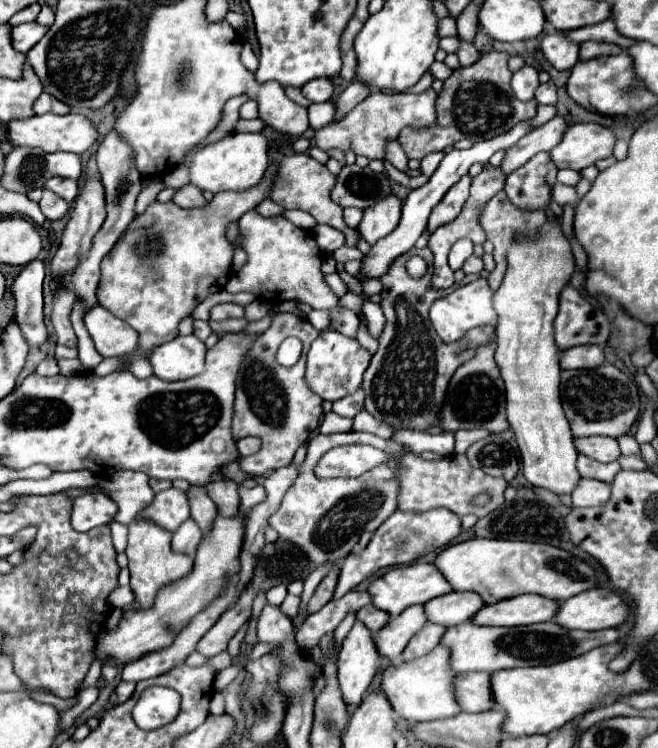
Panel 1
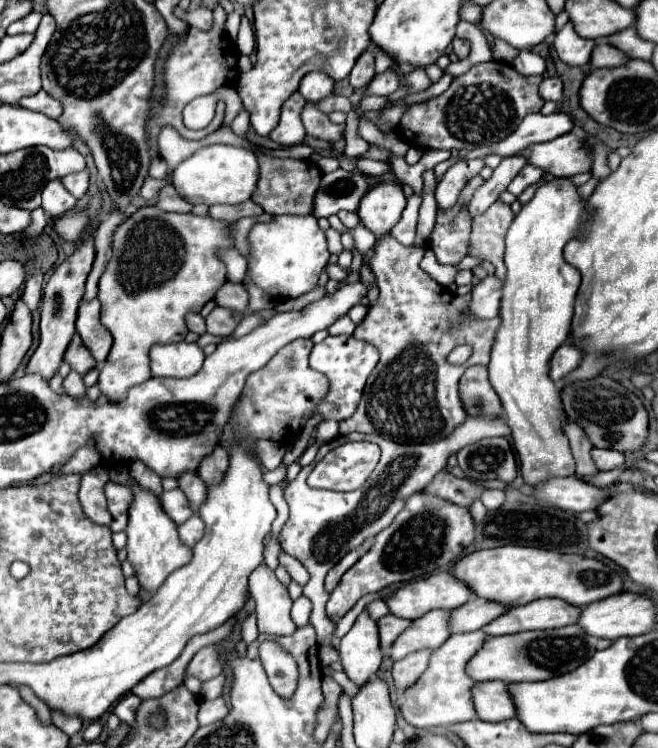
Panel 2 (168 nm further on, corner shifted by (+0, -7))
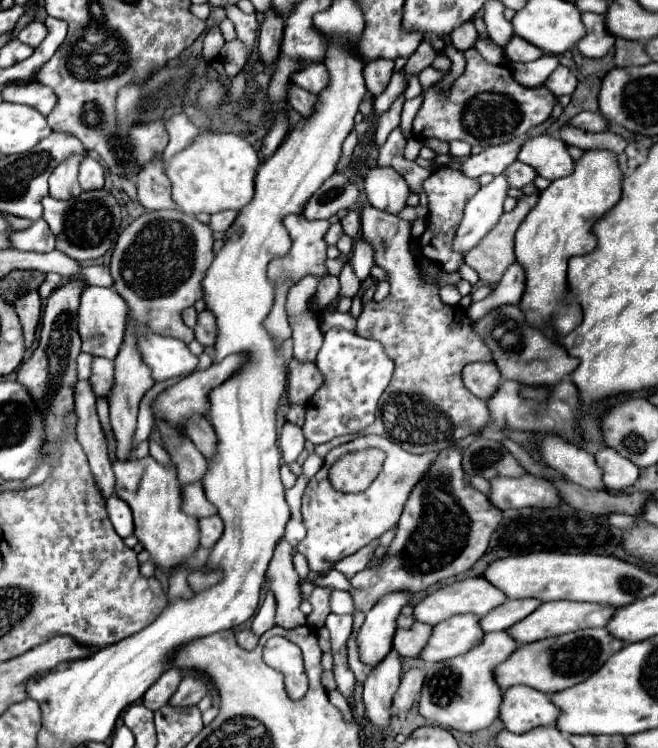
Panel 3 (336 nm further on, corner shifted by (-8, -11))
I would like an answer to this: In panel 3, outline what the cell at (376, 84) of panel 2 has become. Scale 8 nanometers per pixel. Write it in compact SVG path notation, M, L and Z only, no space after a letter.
M423 40L421 46L413 52L413 56L407 60L407 66L405 66L405 72L411 76L411 74L417 74L421 72L423 68L431 66L431 62L435 60L437 52L433 50L433 44L429 40Z

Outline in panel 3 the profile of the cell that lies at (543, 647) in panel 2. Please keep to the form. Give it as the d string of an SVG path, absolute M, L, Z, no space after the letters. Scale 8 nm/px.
M587 628L587 630L577 630L571 634L547 638L535 644L523 644L503 664L499 664L499 668L495 668L495 678L503 690L523 684L523 686L543 690L545 694L555 694L579 682L585 682L615 652L619 652L623 644L625 642L611 636L607 628Z

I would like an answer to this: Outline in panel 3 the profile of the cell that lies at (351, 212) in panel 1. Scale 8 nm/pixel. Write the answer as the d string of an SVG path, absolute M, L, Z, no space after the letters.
M349 210L349 214L341 218L341 226L343 226L345 234L349 234L351 238L355 238L359 234L359 230L361 230L359 228L359 214L353 212L353 210Z

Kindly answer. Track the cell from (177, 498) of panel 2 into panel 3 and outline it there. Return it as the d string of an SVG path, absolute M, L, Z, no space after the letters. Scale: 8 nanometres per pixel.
M191 482L183 488L183 510L187 514L195 514L197 518L217 514L217 508L205 498L201 482Z

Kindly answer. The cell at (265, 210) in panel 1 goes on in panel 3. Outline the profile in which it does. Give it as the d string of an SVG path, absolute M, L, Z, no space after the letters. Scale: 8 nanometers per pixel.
M225 210L225 212L213 214L213 216L211 216L211 230L213 230L213 232L225 232L225 230L233 224L235 216L237 216L235 210Z

